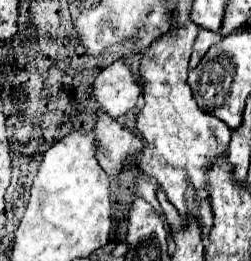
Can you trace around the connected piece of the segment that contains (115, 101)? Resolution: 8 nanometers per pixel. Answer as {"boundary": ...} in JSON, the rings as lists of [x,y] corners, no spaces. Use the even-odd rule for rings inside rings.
{"boundary":[[[125,58],[115,60],[95,78],[95,98],[99,100],[103,110],[113,118],[135,110],[139,96],[141,88],[135,82],[135,76],[127,66]]]}

